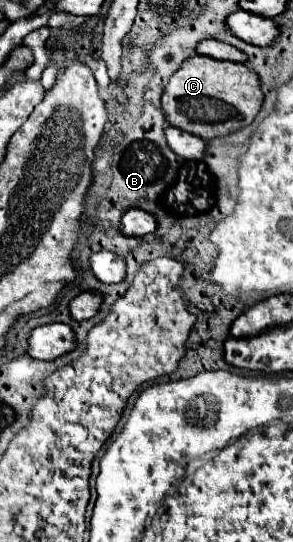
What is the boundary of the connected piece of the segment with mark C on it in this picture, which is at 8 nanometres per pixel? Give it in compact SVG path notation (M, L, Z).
M194 55L188 57L182 67L170 77L162 95L162 111L172 127L198 135L202 139L214 139L250 125L256 119L262 101L264 93L254 69L246 67L244 63Z

